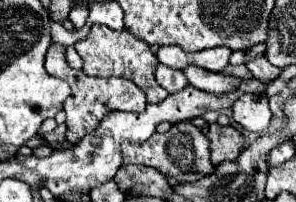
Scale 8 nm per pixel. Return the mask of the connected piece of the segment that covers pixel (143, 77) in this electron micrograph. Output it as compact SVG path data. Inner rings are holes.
M92 24L90 34L84 40L76 42L74 48L80 54L80 58L84 60L84 72L88 76L100 76L100 78L120 76L120 78L128 78L128 80L136 82L142 90L146 90L148 104L162 102L168 96L168 92L164 92L154 80L154 72L156 72L156 66L158 66L156 54L150 50L148 42L136 38L130 30L122 28L118 32L118 30L112 30L112 28L104 26L104 24Z

